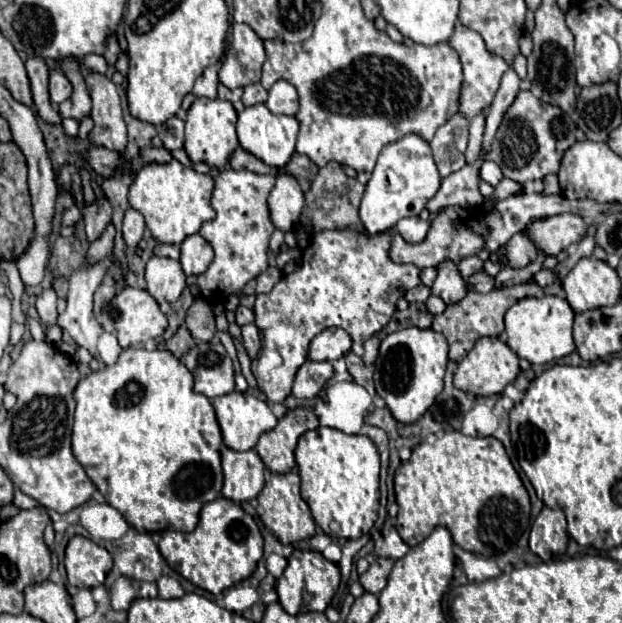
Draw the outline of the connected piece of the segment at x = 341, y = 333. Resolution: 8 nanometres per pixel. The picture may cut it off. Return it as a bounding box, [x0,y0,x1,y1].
[309,327,351,361]

